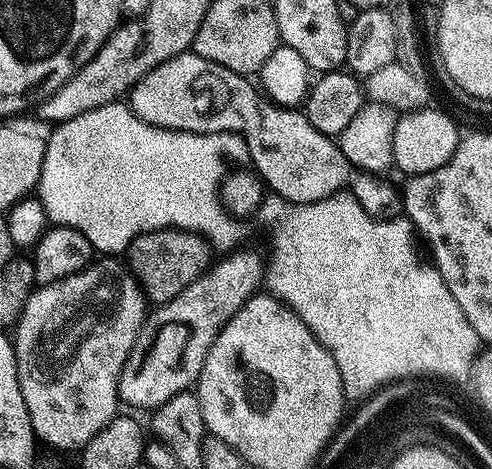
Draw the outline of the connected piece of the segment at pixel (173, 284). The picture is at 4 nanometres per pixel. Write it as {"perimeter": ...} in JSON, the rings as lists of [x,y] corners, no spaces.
{"perimeter":[[[156,229],[150,233],[138,233],[136,239],[129,244],[127,250],[127,268],[137,284],[141,287],[141,292],[154,306],[165,305],[171,299],[175,299],[175,295],[179,295],[187,287],[191,287],[191,283],[195,283],[195,279],[199,279],[205,274],[205,270],[211,264],[211,246],[200,233],[188,233],[186,229]]]}

